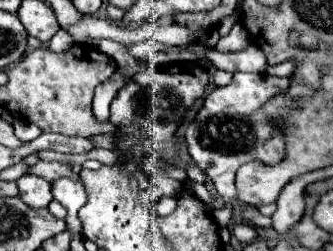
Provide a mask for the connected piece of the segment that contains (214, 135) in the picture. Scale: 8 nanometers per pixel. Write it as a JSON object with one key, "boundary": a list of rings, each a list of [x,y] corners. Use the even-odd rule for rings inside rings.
{"boundary":[[[233,73],[233,79],[225,87],[213,89],[195,119],[185,129],[185,141],[189,155],[197,163],[197,167],[215,183],[217,193],[225,199],[225,206],[213,211],[213,218],[219,226],[227,226],[231,216],[233,203],[237,201],[235,173],[243,163],[263,161],[269,165],[277,165],[285,157],[285,141],[281,131],[269,121],[263,113],[263,101],[269,97],[287,91],[287,77],[269,77],[257,73]]]}

